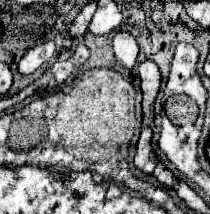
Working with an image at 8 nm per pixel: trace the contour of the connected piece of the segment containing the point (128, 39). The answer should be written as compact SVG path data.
M117 32L113 36L113 52L115 52L115 58L127 70L133 70L135 68L137 56L139 56L139 46L137 46L135 38L129 32Z

